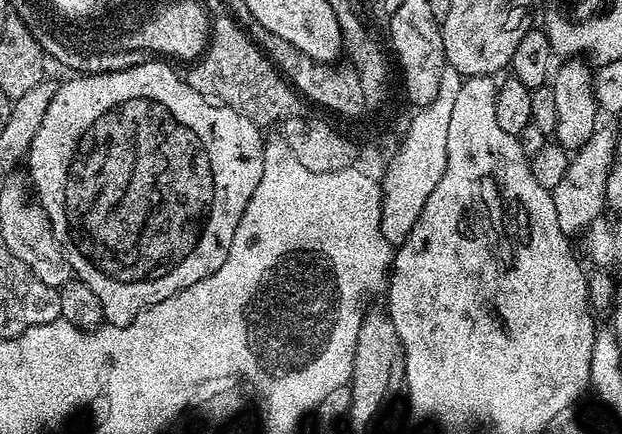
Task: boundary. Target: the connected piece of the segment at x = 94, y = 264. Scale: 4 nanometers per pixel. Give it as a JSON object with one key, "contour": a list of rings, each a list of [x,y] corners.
{"contour":[[[154,62],[136,63],[122,71],[106,74],[79,74],[70,77],[74,79],[67,83],[59,82],[28,154],[29,182],[33,194],[46,210],[46,216],[56,233],[56,241],[60,241],[62,252],[70,263],[71,272],[82,279],[84,285],[96,293],[96,297],[100,297],[102,318],[112,327],[128,325],[128,321],[132,321],[144,309],[196,285],[196,281],[216,273],[216,269],[224,265],[232,237],[236,237],[236,225],[240,225],[240,217],[248,201],[252,201],[252,193],[256,193],[256,185],[260,185],[260,177],[264,173],[264,135],[259,127],[248,121],[248,117],[240,117],[240,113],[205,99],[183,76],[181,79],[169,67],[169,62]]]}

